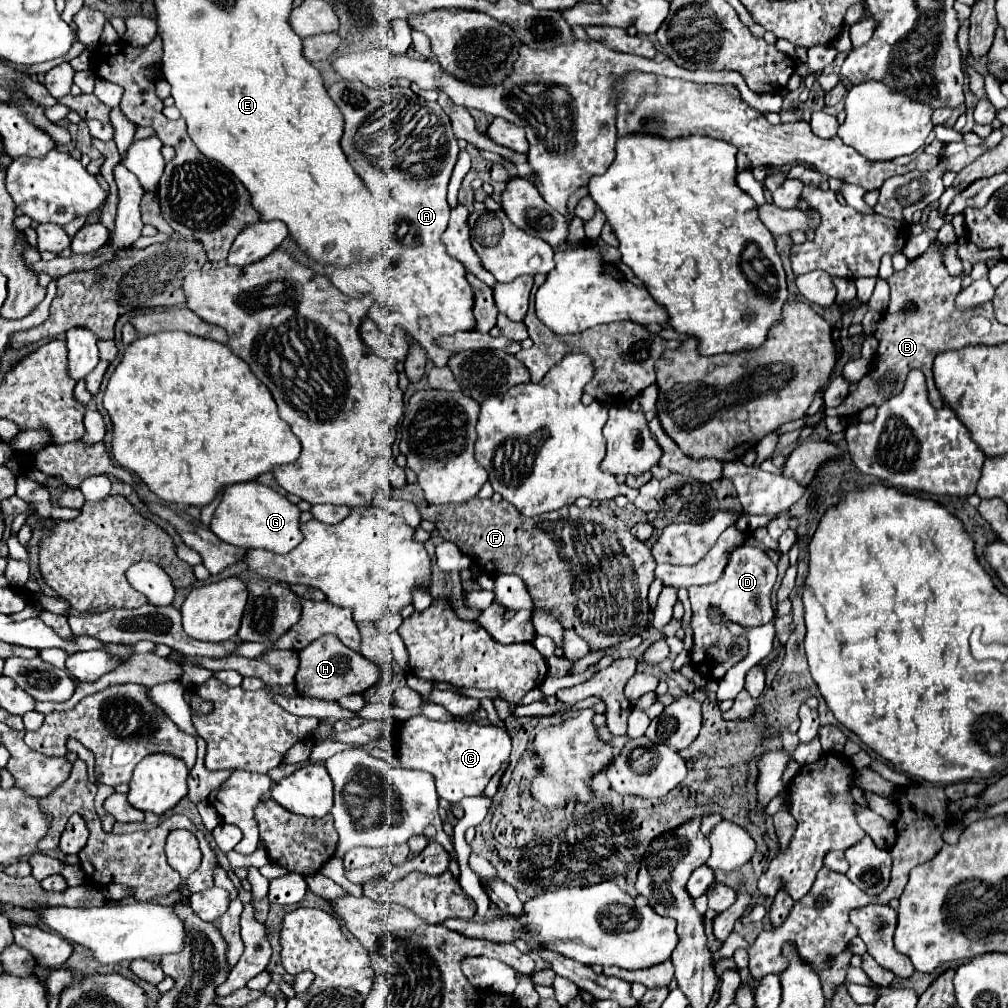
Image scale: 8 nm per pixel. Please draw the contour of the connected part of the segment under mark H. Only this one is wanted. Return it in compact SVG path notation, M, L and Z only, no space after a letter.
M327 634L323 638L317 638L307 648L299 652L301 664L299 672L295 676L295 688L303 696L319 698L319 700L339 700L345 694L365 692L379 680L379 668L359 652L343 646L339 638Z

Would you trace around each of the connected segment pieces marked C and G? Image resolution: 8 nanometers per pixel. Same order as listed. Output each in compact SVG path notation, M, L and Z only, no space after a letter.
M411 716L399 724L397 758L403 768L423 770L435 776L439 798L457 804L467 796L483 794L501 762L509 758L511 738L501 726L477 722L435 722L425 716Z
M255 480L231 484L225 488L209 528L227 544L239 548L267 548L277 554L291 552L303 540L299 530L299 508L291 504L283 494Z

